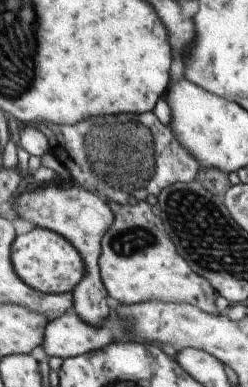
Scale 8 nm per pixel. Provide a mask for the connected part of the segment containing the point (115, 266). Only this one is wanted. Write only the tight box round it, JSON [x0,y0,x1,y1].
[96,198,218,315]

